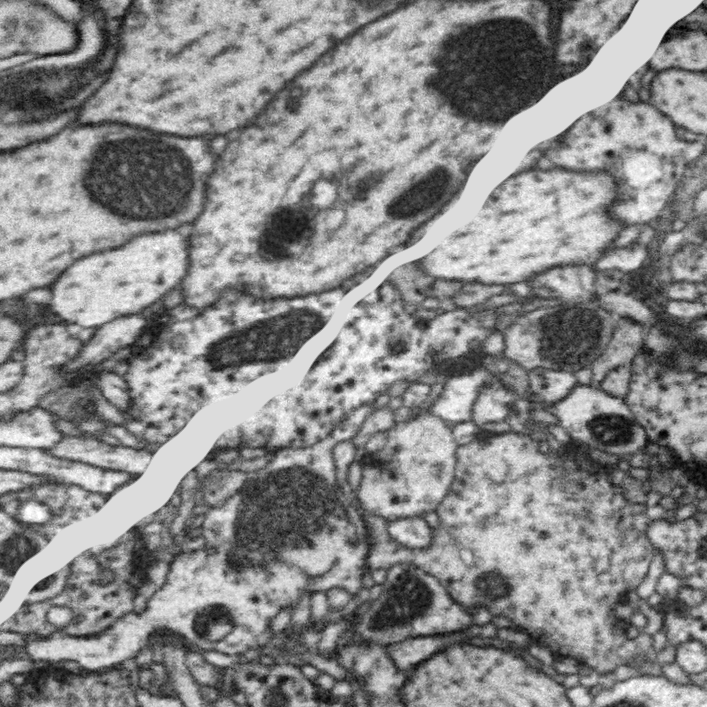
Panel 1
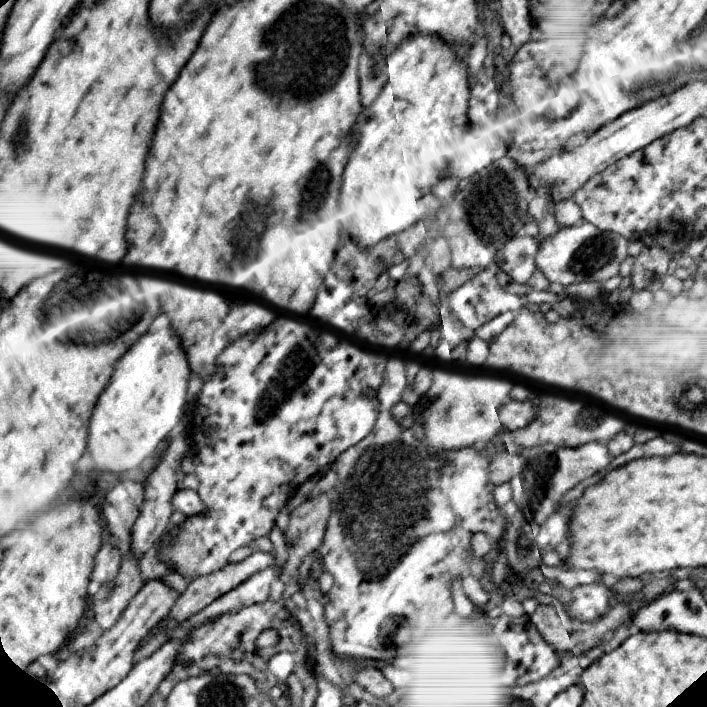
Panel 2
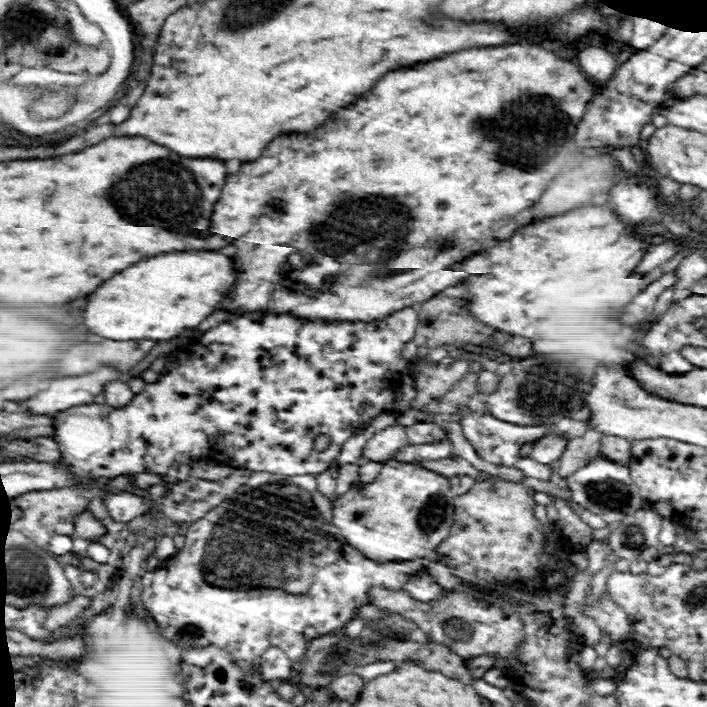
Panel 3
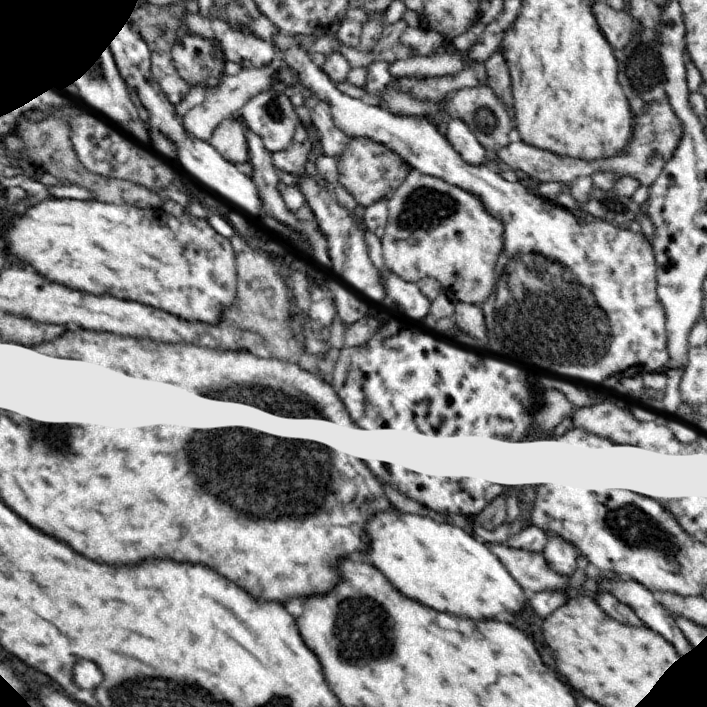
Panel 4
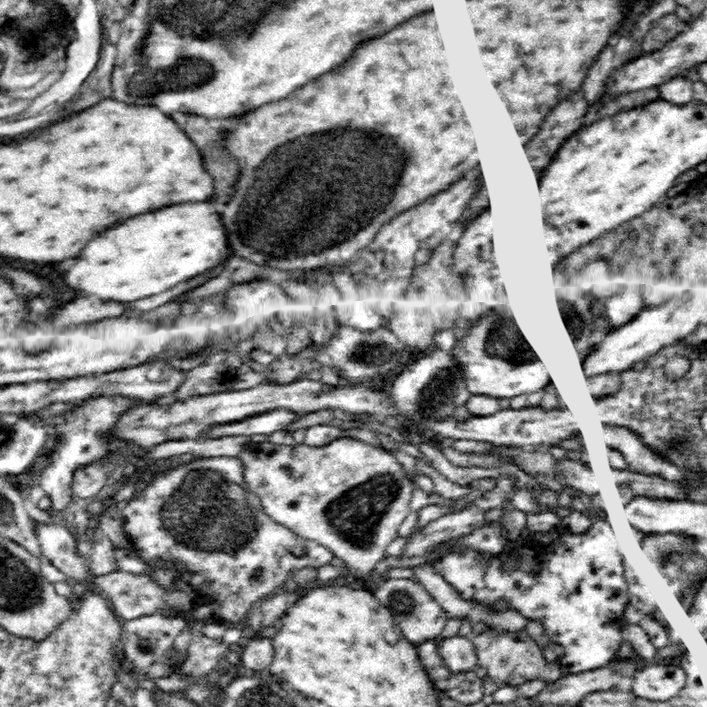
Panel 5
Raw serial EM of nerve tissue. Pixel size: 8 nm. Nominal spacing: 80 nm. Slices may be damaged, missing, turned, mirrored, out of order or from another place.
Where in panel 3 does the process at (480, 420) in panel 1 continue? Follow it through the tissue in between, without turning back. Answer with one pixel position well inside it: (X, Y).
(499, 442)

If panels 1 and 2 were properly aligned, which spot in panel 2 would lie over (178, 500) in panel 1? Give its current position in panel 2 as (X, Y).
(285, 555)

